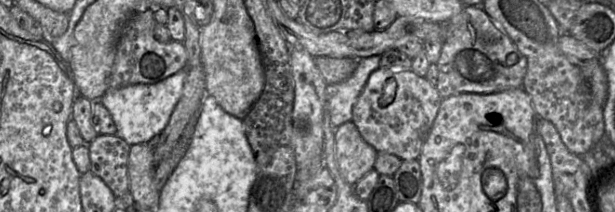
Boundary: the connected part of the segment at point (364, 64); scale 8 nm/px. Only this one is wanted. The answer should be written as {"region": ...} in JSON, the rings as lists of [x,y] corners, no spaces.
{"region":[[[380,56],[359,59],[354,72],[341,83],[327,85],[327,105],[332,128],[352,119],[352,109],[370,74],[380,67]]]}

